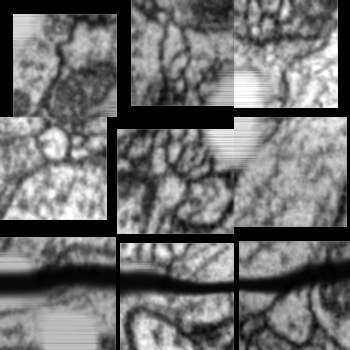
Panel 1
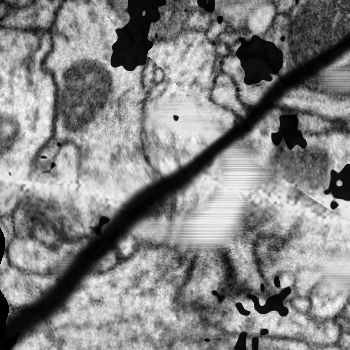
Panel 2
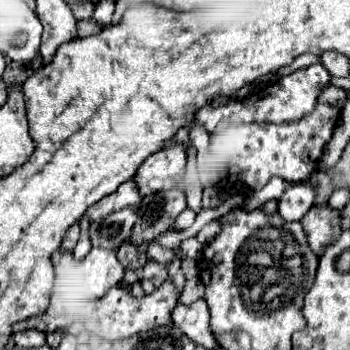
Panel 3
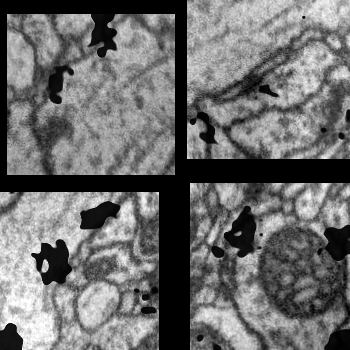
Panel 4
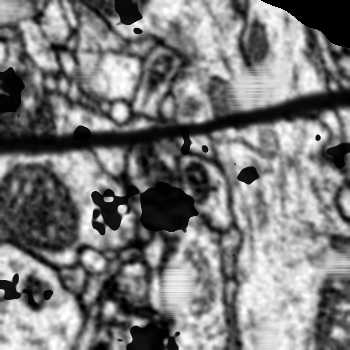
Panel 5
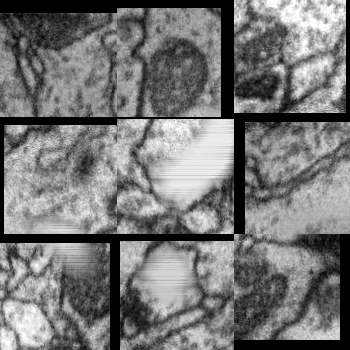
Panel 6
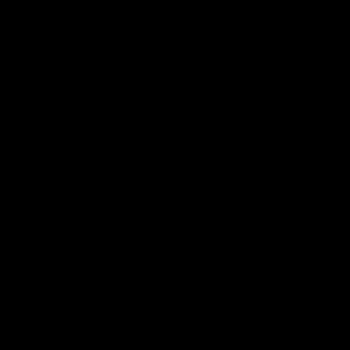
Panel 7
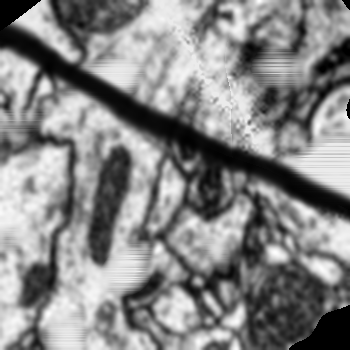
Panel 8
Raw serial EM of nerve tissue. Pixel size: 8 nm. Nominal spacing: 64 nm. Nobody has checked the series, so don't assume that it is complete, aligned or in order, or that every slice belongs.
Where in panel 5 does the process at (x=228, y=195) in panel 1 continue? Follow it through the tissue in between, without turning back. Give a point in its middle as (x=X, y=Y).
(x=205, y=182)

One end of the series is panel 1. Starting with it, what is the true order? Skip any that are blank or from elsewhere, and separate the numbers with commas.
1, 3, 4, 8, 5, 6, 2

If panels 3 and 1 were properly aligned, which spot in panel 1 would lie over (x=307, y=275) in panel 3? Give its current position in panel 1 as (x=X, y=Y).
(x=56, y=97)

